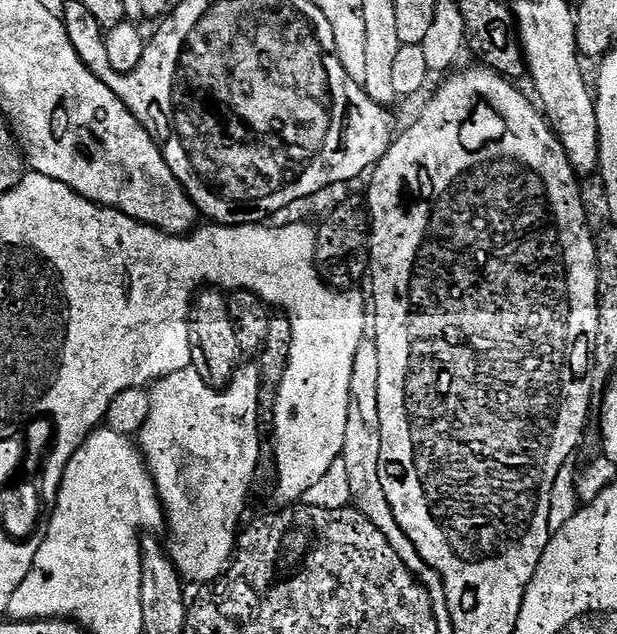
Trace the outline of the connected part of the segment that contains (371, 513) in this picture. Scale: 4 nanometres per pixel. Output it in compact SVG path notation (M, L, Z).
M366 339L358 347L358 355L354 357L354 375L350 383L350 411L346 419L346 439L342 459L346 463L346 471L350 474L350 495L352 505L360 510L386 539L397 547L405 544L406 538L402 527L394 519L394 511L386 499L386 491L382 491L382 479L378 471L380 462L380 424L378 423L378 347L375 340Z

